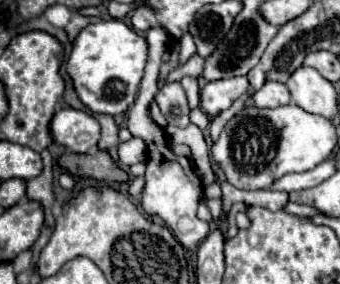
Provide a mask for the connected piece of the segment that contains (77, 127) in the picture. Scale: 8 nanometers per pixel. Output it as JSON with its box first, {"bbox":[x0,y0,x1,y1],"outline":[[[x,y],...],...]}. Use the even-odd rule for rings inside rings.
{"bbox":[49,108,99,154],"outline":[[[73,108],[57,110],[51,118],[49,132],[55,144],[61,144],[77,154],[95,150],[99,140],[97,120],[91,114]]]}

